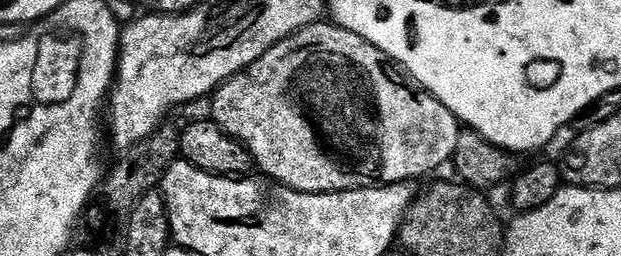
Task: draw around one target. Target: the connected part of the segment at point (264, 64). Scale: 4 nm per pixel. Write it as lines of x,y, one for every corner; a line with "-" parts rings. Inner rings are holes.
332,22
308,24
305,28
300,28
298,32
288,36
286,40
279,41
274,48
264,52
251,67
243,69
243,71
238,72
237,75
232,76
232,78
221,84
216,92
212,93
212,100
212,123
216,124
226,135
232,136
238,144
246,148
252,163
256,167
258,164
266,172
262,173
270,181
283,184
287,188
293,188
296,192
346,192
351,190
349,184
358,184
361,188
361,180
365,180
365,176
361,176
361,140
365,140
365,152
369,152
369,156
373,156
373,140
377,140
377,148
381,148
381,156
377,156
377,176
381,176
379,185
417,182
420,176
425,176
428,172
435,171
440,164
445,166
450,163
450,156
455,146
455,138
459,131
459,121
433,96
418,94
414,91
407,83
406,77
390,63
384,52
380,52
375,46
371,46
371,42
359,38
359,34
355,34
346,28
341,28
-
321,95
325,95
325,100
329,103
323,105
322,108
313,101
316,96

